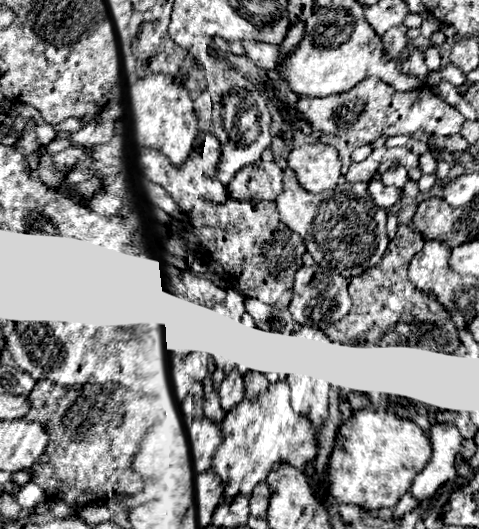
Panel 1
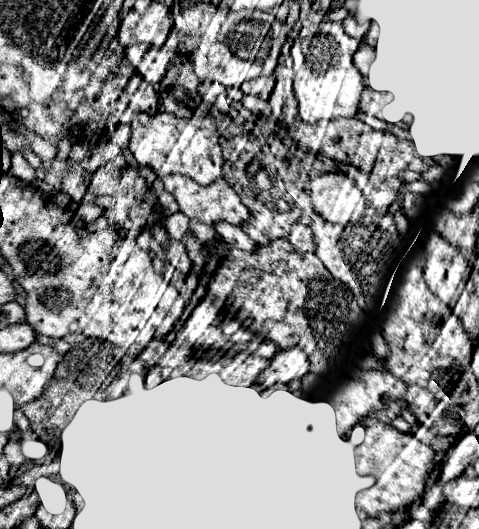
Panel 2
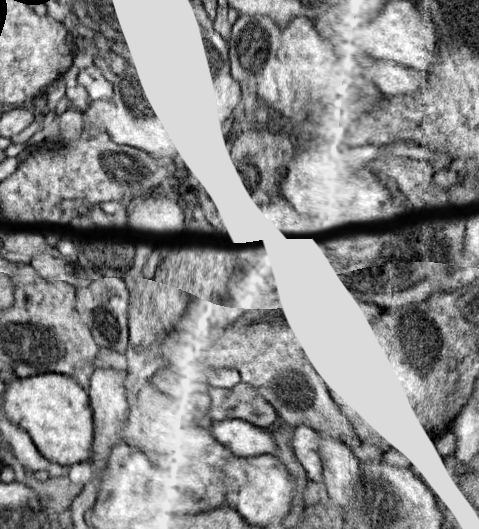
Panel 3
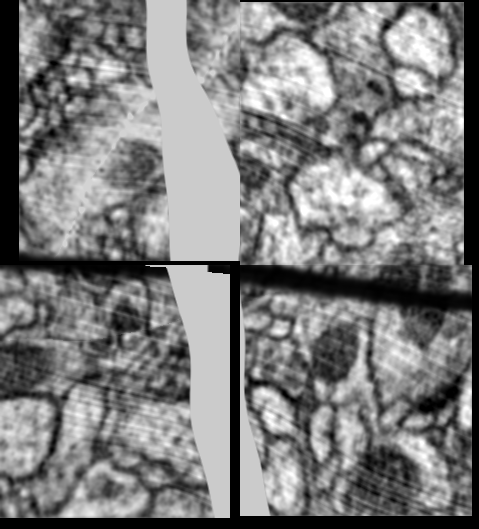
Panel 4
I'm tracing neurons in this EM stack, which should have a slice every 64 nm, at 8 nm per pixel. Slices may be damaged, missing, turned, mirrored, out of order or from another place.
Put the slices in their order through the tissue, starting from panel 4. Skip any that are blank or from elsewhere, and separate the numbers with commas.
4, 3, 1, 2

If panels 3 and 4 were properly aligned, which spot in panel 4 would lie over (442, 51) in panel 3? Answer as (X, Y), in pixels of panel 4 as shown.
(456, 56)

